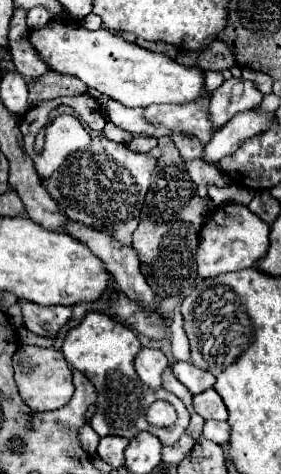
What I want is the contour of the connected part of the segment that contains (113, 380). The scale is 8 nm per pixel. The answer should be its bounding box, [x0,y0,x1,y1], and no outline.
[61,310,189,446]

